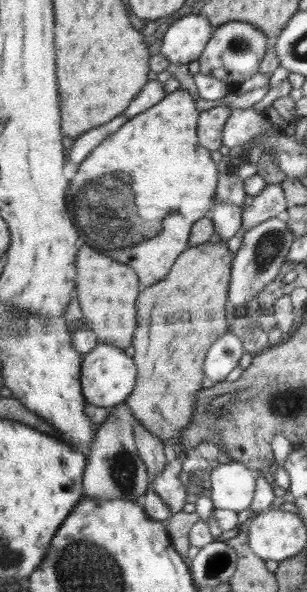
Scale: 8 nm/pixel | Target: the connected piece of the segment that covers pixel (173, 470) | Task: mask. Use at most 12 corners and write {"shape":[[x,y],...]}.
{"shape":[[168,458],[150,487],[171,514],[187,503],[181,458]]}

